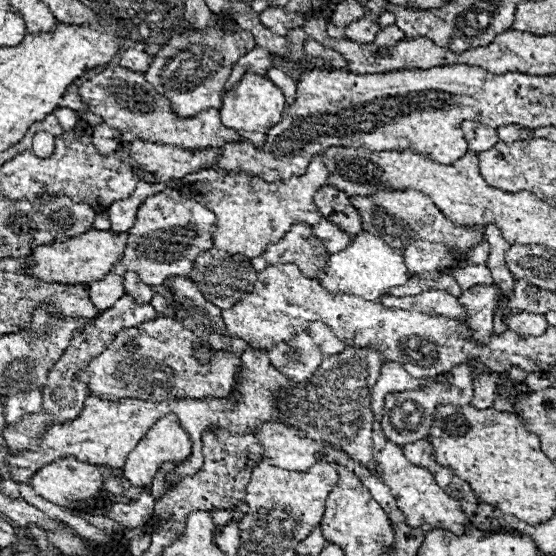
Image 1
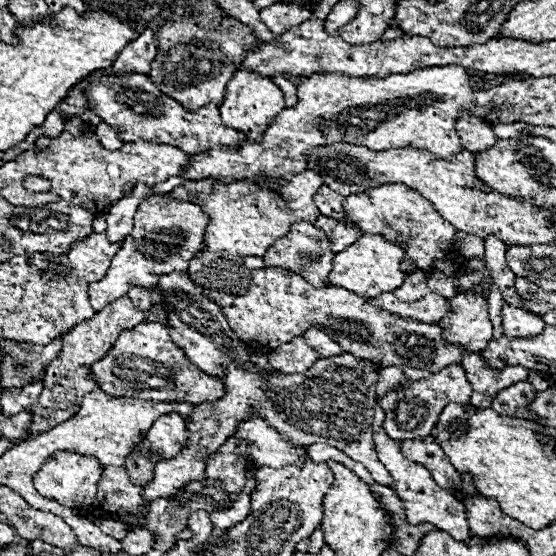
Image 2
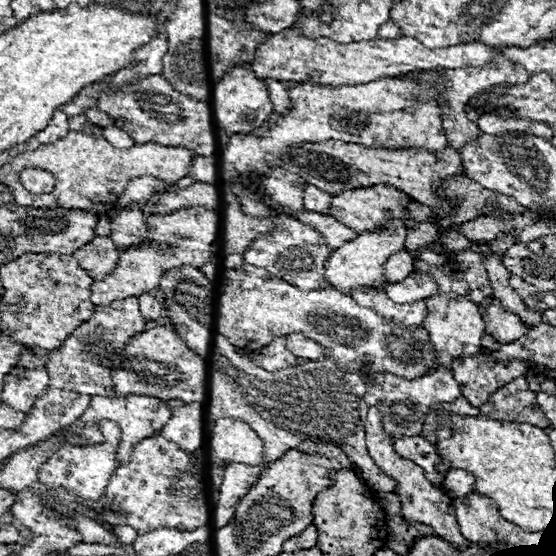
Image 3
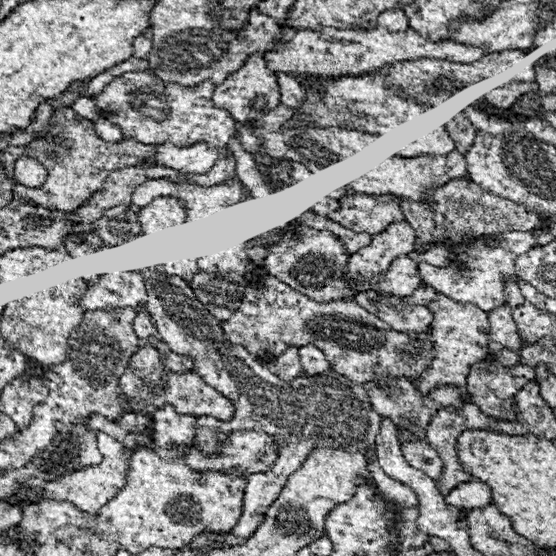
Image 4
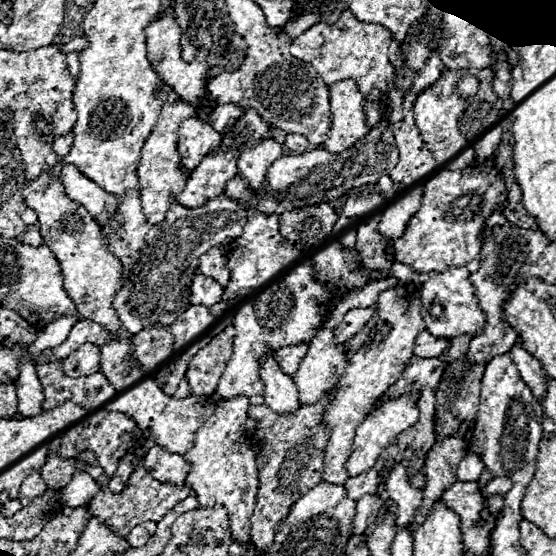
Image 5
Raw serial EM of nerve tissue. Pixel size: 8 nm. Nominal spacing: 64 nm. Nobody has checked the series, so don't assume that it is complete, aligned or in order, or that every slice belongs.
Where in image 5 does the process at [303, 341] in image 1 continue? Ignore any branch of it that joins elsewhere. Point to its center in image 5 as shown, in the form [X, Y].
[211, 264]

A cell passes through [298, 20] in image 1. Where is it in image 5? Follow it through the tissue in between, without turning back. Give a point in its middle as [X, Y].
[528, 370]

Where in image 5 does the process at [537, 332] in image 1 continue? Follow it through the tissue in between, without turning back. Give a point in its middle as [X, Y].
[171, 469]

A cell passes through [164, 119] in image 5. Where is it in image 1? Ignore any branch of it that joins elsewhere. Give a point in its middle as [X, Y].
[287, 448]

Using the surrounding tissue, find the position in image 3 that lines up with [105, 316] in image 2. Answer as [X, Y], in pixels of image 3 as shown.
[113, 316]

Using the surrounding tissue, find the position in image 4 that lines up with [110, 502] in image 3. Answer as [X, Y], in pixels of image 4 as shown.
[108, 519]

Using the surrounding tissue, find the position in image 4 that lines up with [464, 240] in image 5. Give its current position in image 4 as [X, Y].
[184, 97]

